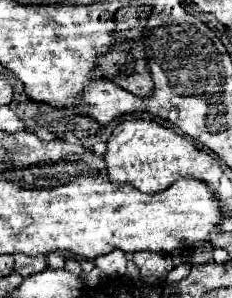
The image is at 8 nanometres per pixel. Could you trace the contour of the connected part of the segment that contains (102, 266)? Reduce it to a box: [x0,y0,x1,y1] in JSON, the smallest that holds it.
[94,251,126,277]

